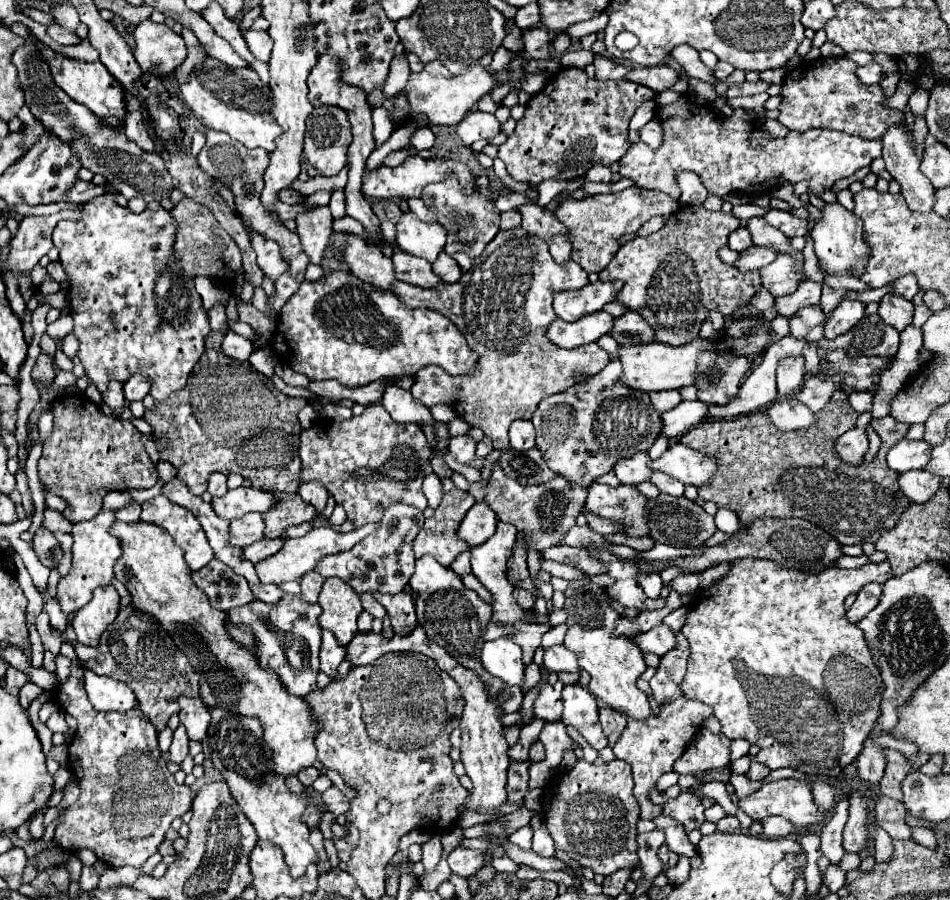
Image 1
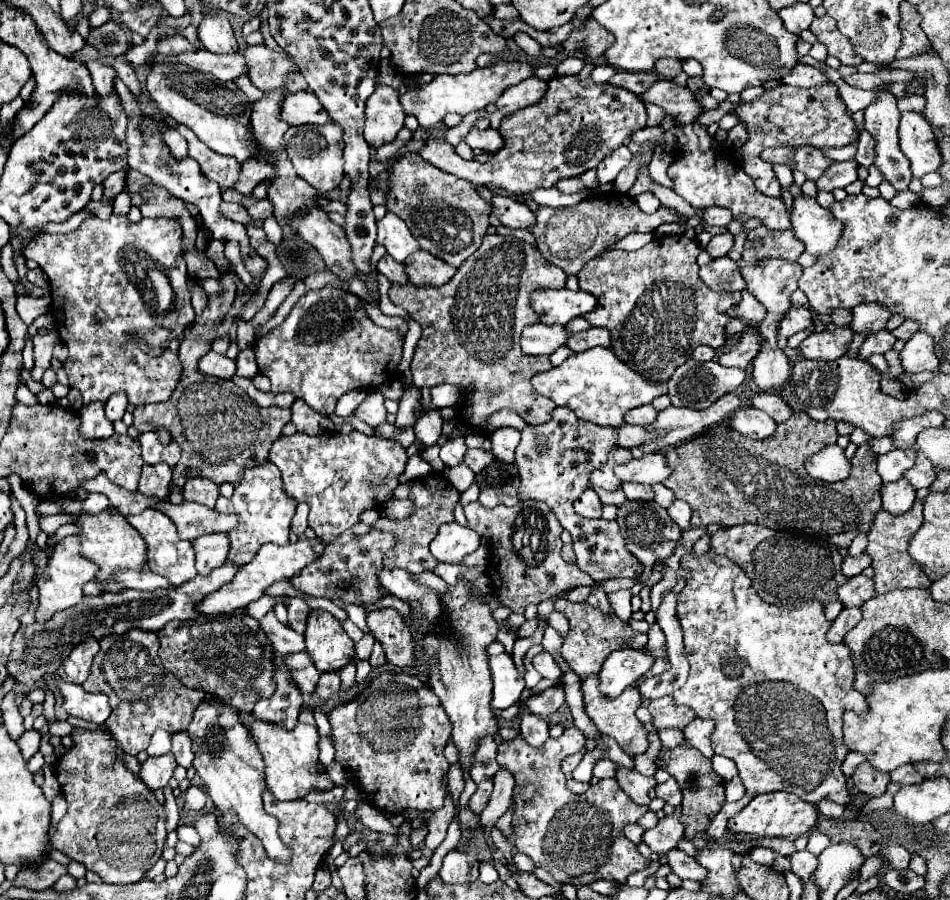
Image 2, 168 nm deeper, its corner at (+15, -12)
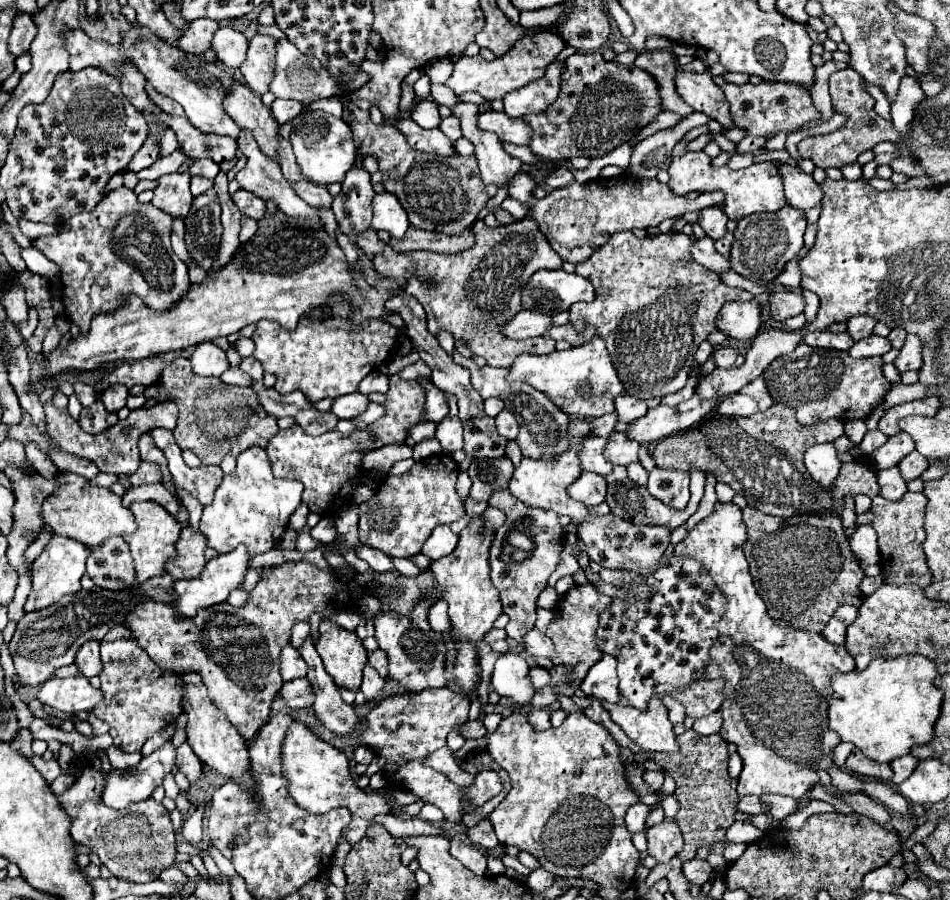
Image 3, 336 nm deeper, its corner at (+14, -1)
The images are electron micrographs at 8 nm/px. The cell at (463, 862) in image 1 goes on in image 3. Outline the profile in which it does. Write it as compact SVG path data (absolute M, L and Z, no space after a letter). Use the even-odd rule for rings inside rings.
M451 839L451 855L455 859L459 859L469 871L473 871L475 875L485 875L487 871L487 857L477 851L475 847L459 841L459 839Z

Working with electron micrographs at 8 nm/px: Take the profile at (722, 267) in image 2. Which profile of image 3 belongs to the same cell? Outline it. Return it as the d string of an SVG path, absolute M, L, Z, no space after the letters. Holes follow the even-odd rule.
M705 235L703 239L693 239L691 255L693 255L693 259L695 259L699 265L703 265L703 267L707 267L707 269L711 269L711 271L715 271L715 273L729 271L729 259L723 257L723 255L719 255L719 253L715 251L713 239L709 239L707 235Z

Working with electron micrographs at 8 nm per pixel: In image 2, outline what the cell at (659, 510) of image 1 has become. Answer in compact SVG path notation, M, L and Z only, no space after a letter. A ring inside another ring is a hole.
M626 500L620 506L620 510L618 510L618 520L616 522L618 522L620 530L622 530L622 536L626 540L628 550L644 566L652 566L656 560L668 558L676 550L676 546L680 544L680 540L682 540L682 528L656 502L634 502L634 500Z

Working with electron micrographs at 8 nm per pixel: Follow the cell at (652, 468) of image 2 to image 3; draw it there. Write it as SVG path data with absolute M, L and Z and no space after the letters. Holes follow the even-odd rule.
M613 431L613 435L609 435L609 445L605 445L605 457L613 465L637 463L639 461L639 443L629 441L625 437L625 433Z

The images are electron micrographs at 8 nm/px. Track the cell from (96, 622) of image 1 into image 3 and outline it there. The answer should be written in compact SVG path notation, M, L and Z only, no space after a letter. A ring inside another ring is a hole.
M97 641L85 643L85 645L79 649L79 653L77 653L75 665L77 665L77 669L79 669L87 679L99 675L99 673L101 673L101 667L103 667L101 657L99 657L99 643L97 643Z

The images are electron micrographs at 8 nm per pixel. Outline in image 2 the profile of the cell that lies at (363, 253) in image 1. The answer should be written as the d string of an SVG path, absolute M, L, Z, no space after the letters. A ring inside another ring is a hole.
M312 208L308 216L294 222L302 240L312 244L326 262L326 268L338 276L342 282L350 282L356 276L352 266L352 250L344 238L344 228L336 226L326 212Z

